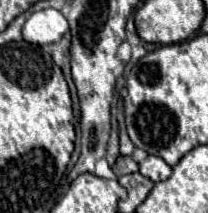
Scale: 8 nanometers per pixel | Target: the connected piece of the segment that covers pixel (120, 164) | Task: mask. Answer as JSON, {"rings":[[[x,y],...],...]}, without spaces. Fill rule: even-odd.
{"rings":[[[118,156],[116,164],[114,164],[114,174],[120,178],[124,174],[132,174],[132,172],[138,172],[138,164],[130,158],[130,156]]]}

